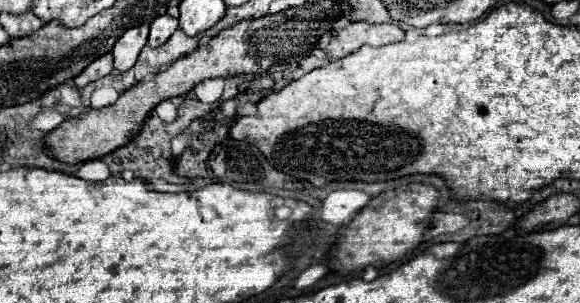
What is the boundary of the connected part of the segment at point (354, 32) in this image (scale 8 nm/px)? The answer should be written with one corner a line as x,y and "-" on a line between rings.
357,22
347,28
335,32
325,46
329,58
345,58
359,50
361,46
383,46
391,42
399,42
405,38
405,32
397,24
369,24

